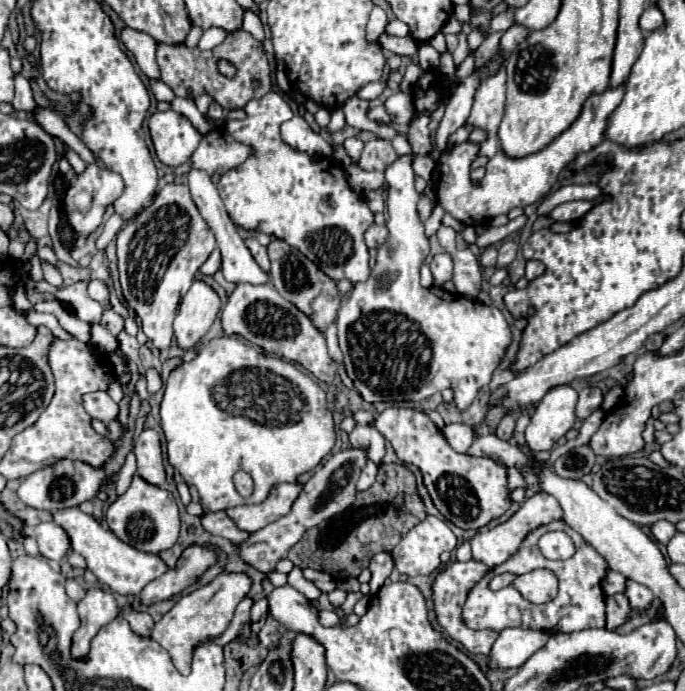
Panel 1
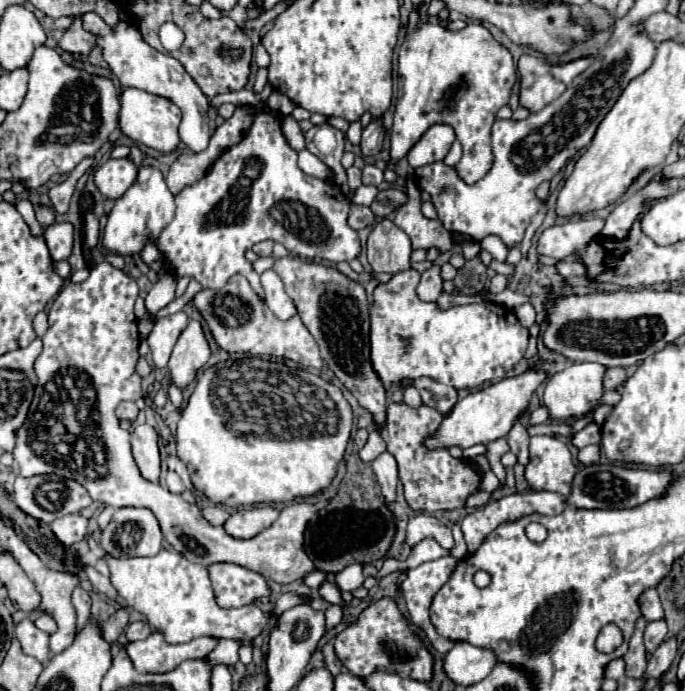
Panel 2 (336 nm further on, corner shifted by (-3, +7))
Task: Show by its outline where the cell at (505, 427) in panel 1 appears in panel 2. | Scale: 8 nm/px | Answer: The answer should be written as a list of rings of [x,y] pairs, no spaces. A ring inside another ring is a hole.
[[[519,421],[511,427],[509,435],[507,435],[507,441],[509,441],[509,447],[511,451],[517,455],[517,461],[521,465],[527,465],[529,461],[529,433],[525,429],[525,425],[521,425]]]

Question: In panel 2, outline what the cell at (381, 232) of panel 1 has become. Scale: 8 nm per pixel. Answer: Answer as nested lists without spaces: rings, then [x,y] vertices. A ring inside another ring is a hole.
[[[351,205],[351,213],[349,213],[349,225],[353,229],[363,229],[375,223],[375,215],[369,207],[361,207],[361,205]]]

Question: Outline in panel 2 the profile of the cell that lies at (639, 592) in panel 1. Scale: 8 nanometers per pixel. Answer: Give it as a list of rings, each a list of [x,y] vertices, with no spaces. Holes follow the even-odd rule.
[[[659,619],[659,621],[649,621],[647,627],[645,627],[645,649],[649,653],[653,653],[665,639],[667,635],[667,625],[665,625],[665,619]]]

